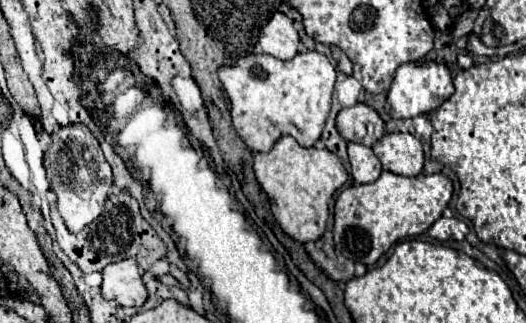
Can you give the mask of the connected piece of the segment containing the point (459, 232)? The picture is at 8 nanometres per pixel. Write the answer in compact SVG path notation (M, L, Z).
M441 217L437 219L431 229L429 229L429 235L433 239L439 239L439 241L447 241L447 239L455 239L455 241L463 241L465 235L467 235L467 225L455 217Z

